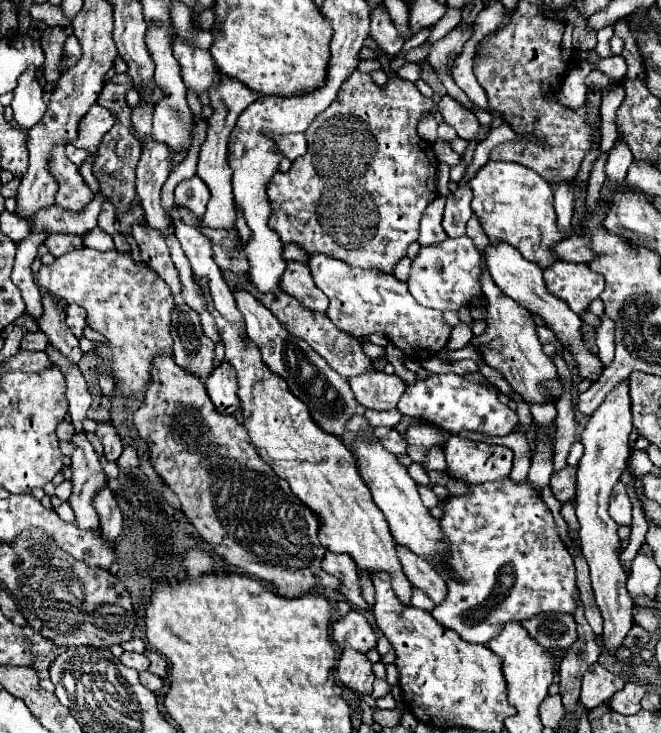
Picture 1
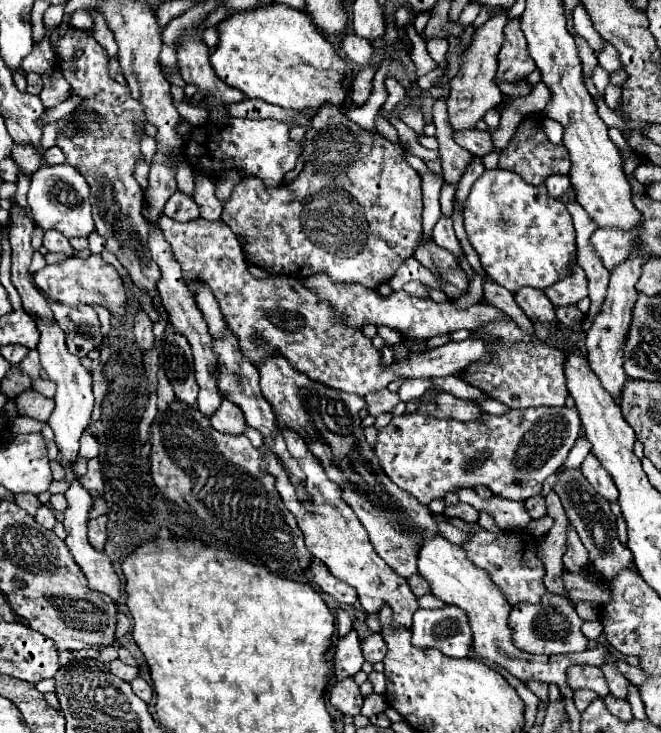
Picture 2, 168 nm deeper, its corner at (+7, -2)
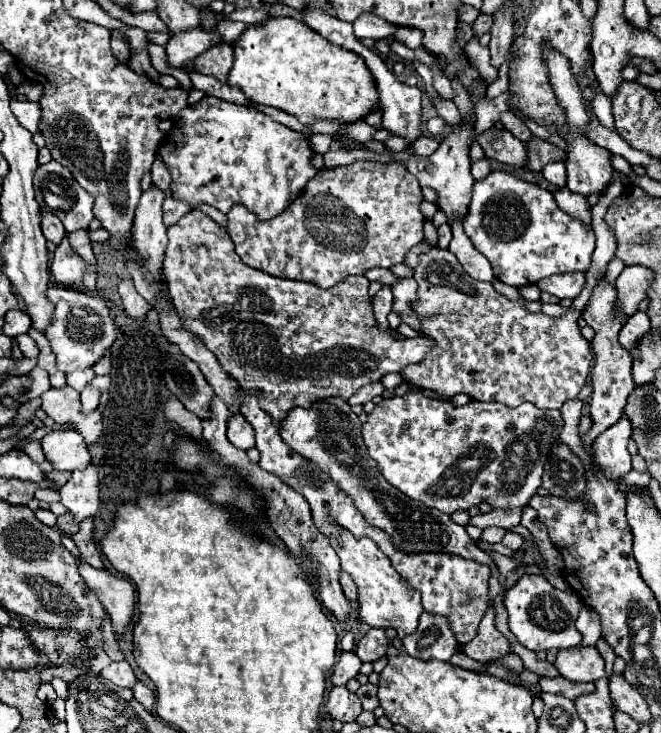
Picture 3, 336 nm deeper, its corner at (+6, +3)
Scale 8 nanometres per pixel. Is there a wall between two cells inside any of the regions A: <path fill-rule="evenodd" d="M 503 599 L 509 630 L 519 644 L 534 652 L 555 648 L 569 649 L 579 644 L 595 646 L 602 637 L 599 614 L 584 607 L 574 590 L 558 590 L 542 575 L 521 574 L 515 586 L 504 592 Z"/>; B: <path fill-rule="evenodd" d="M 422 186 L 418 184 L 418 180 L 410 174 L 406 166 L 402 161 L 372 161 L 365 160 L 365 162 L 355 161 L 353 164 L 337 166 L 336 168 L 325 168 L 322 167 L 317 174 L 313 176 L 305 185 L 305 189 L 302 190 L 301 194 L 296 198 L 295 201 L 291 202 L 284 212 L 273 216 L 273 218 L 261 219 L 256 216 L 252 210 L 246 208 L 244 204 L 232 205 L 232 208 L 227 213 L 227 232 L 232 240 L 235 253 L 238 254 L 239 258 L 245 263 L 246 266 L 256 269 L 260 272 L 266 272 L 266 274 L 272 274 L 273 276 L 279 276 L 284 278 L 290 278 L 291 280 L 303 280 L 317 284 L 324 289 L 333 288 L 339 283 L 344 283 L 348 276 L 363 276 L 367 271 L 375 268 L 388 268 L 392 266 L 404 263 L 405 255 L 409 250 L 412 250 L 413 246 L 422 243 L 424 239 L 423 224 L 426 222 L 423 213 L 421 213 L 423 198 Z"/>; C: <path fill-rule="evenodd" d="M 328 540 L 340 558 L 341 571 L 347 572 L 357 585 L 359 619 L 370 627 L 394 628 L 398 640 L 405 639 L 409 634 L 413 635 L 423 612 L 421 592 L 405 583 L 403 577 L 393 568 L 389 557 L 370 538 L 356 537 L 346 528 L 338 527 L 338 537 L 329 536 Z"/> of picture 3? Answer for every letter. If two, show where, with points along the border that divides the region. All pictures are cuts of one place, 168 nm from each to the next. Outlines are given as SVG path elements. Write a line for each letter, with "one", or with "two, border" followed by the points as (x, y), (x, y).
A: two, border (583, 607), (579, 609), (575, 621), (576, 629), (581, 635), (581, 643)
B: one
C: one

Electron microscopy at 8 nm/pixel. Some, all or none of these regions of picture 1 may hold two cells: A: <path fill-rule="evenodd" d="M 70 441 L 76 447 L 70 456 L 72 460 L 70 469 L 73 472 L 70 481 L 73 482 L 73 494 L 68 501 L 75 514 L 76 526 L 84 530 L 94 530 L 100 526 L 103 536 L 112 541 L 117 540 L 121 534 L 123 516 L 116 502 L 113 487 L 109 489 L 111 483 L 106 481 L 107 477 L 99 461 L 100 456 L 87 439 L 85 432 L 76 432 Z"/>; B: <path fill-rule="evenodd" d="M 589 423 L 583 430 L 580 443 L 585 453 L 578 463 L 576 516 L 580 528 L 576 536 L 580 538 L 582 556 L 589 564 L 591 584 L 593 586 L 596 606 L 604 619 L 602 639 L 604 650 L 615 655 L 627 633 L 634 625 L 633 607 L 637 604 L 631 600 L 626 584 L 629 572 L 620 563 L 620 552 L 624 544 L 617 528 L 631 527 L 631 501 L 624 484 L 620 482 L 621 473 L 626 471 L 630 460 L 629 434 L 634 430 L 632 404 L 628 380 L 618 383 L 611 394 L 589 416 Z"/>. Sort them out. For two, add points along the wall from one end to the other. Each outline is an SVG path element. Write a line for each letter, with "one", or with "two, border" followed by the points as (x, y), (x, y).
A: two, border (106, 481), (91, 498), (91, 504), (98, 516), (100, 525)
B: two, border (619, 482), (612, 488), (607, 508), (608, 514), (618, 526)

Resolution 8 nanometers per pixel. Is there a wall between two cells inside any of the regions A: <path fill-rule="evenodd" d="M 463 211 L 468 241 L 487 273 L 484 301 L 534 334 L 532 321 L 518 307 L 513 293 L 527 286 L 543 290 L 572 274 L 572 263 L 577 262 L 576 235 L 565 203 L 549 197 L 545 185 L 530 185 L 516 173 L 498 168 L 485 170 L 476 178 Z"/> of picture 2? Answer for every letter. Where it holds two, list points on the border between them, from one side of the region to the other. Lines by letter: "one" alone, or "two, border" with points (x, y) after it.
A: two, border (486, 277), (501, 284), (512, 294)

